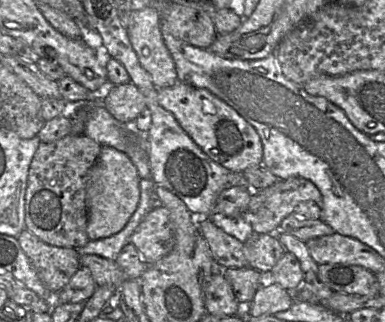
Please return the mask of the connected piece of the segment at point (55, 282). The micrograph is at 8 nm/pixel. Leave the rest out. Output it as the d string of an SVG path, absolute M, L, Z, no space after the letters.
M28 230L17 240L31 261L45 288L57 294L80 268L80 256L74 248L57 247L41 241Z

